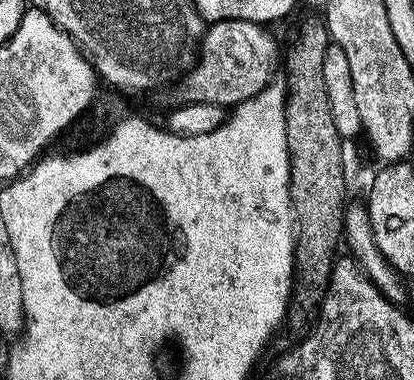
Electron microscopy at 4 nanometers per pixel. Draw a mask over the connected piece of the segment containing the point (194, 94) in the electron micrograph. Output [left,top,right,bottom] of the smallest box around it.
[182,19,283,109]

